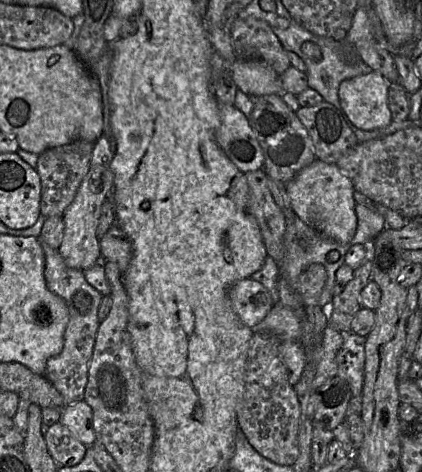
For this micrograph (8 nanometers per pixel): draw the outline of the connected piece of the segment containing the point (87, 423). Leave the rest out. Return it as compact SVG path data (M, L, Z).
M84 399L63 406L59 422L65 425L73 436L86 446L91 446L96 442L93 411Z

